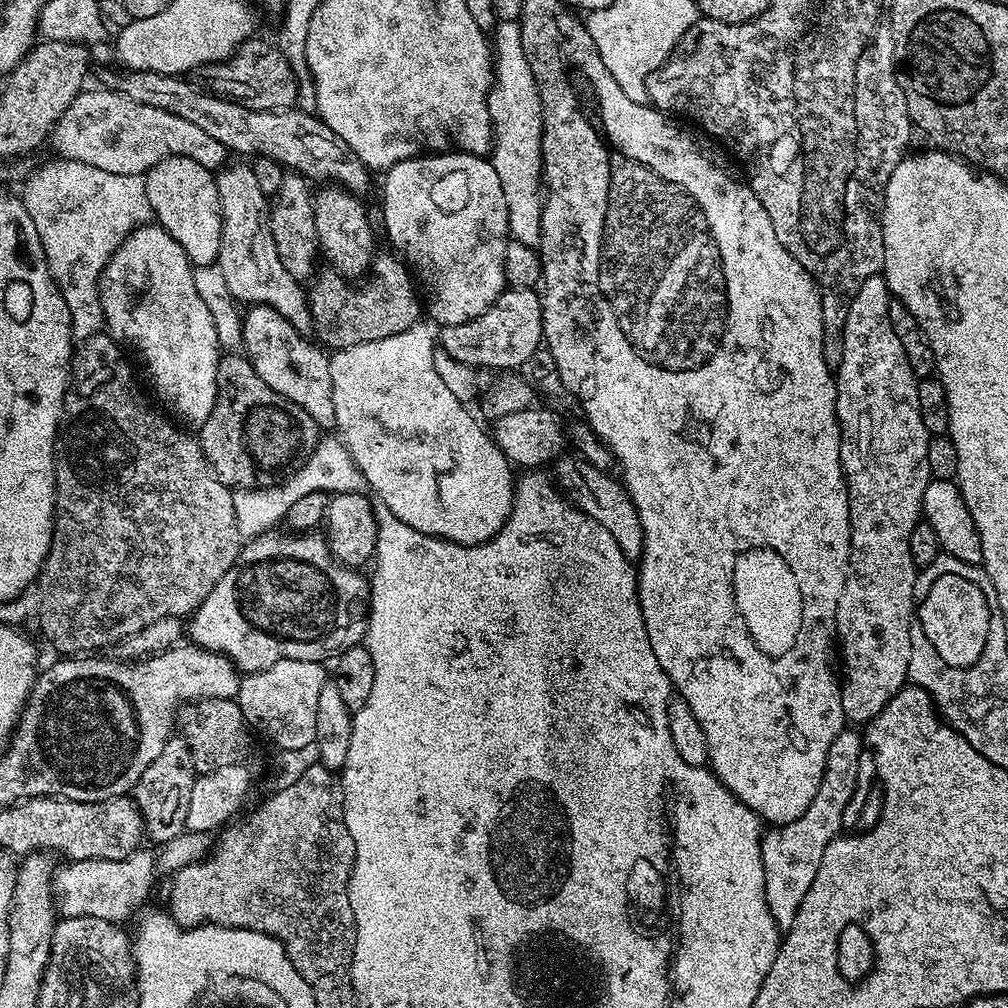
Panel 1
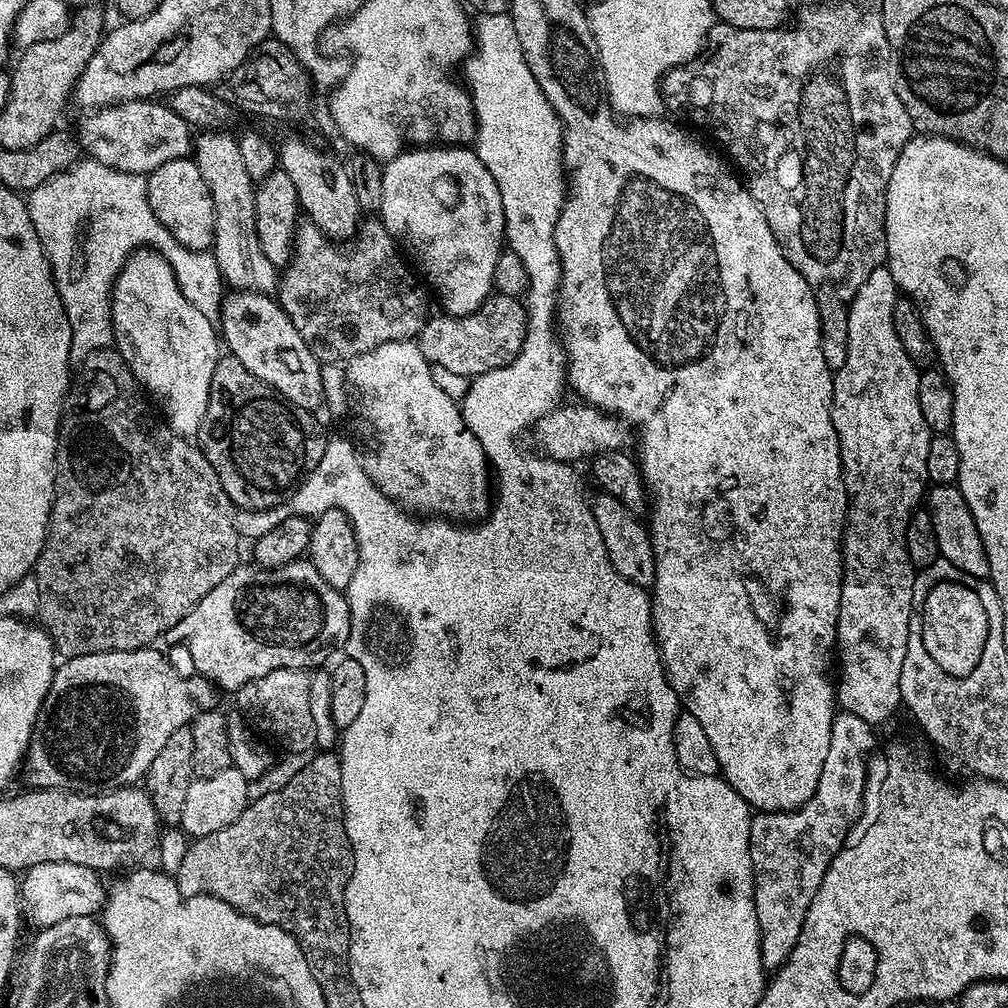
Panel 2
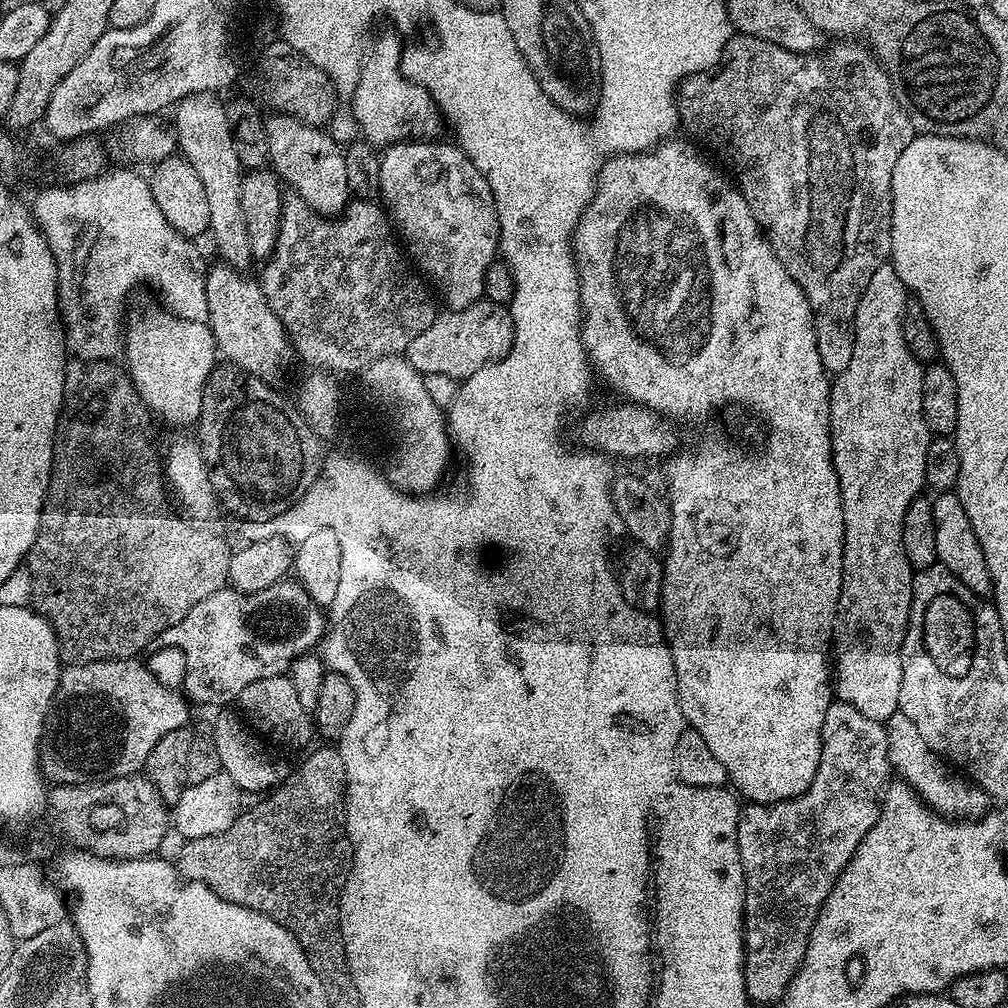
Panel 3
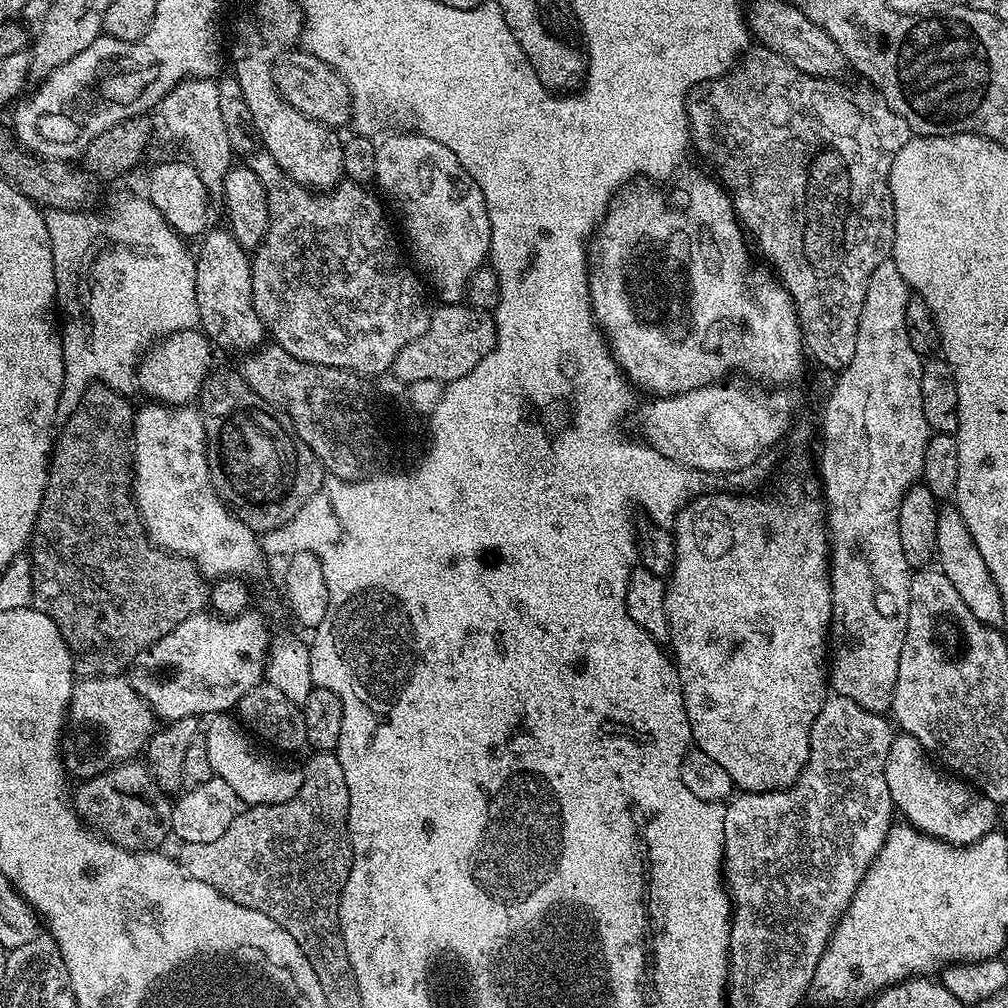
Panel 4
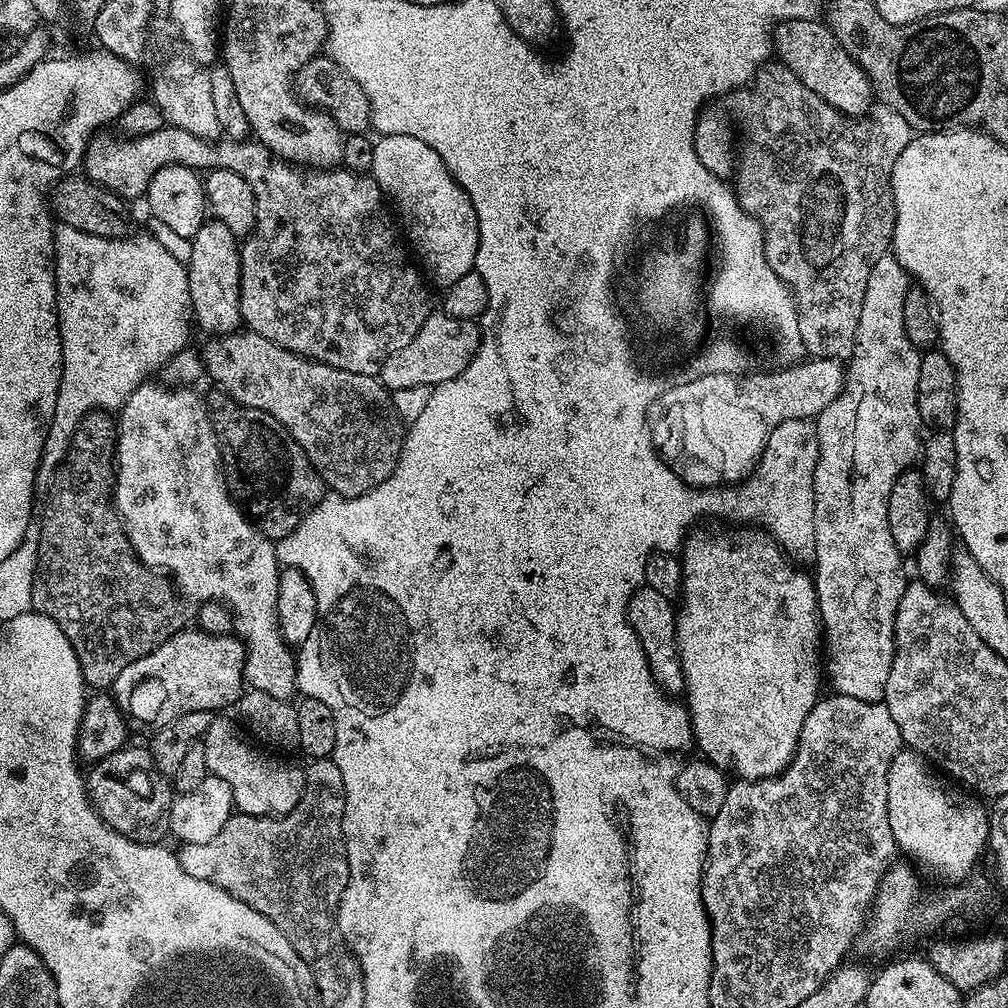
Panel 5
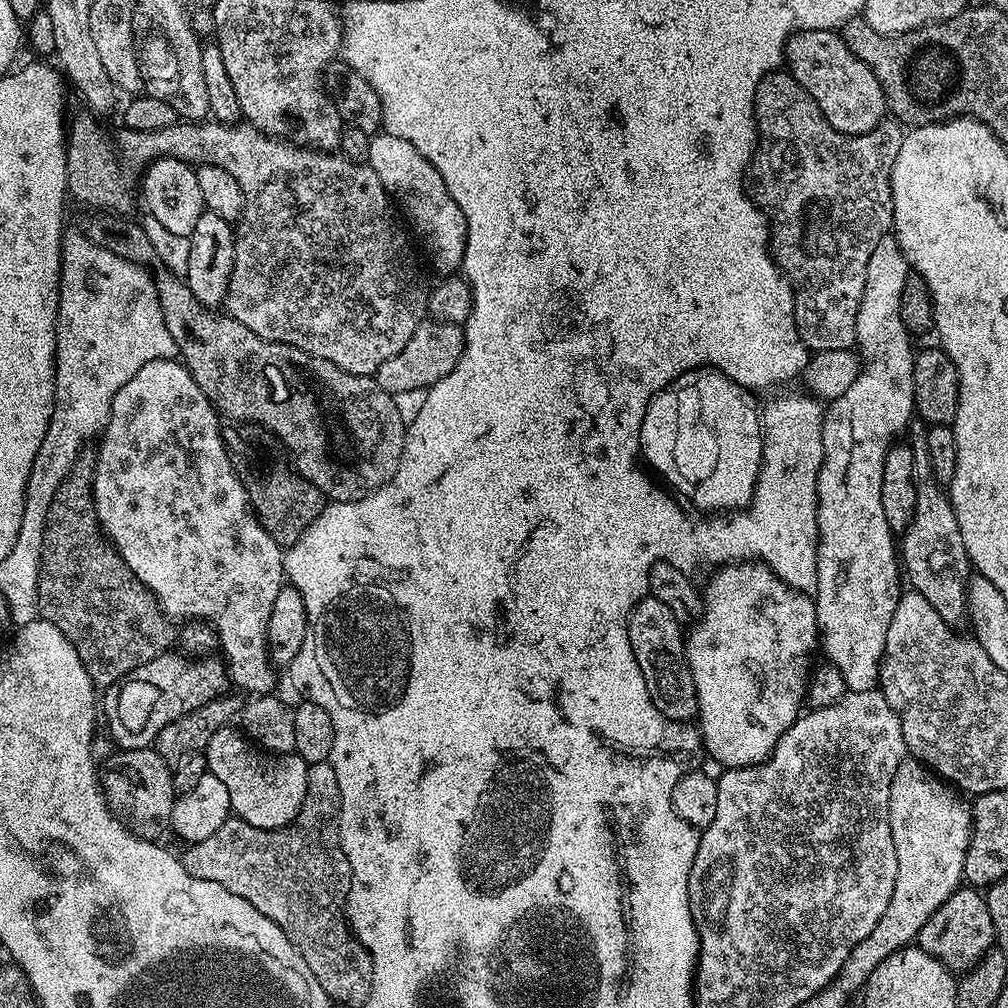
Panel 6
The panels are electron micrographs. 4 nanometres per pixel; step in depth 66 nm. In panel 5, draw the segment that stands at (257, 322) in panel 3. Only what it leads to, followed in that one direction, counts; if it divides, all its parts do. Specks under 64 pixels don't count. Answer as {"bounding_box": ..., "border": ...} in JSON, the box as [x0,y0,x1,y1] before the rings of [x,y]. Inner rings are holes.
{"bounding_box":[186,219,241,337],"border":[[[205,219],[198,234],[190,241],[192,253],[186,256],[188,302],[191,315],[213,337],[227,336],[241,327],[240,250],[238,238],[220,220]]]}

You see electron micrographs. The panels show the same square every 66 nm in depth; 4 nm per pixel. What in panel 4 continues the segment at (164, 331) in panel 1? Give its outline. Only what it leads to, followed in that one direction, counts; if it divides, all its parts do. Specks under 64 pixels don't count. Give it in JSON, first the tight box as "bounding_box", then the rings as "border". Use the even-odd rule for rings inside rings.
{"bounding_box":[138,327,213,405],"border":[[[189,327],[181,332],[172,332],[144,353],[138,369],[138,388],[161,404],[191,405],[199,397],[200,387],[213,367],[212,352],[213,345],[203,331]]]}

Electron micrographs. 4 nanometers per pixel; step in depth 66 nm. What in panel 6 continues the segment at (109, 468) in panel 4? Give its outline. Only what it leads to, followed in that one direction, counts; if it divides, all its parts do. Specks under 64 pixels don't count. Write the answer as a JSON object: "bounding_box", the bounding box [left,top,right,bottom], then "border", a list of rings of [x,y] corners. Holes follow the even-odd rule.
{"bounding_box":[36,455,178,690],"border":[[[77,455],[76,464],[73,465],[70,474],[62,482],[62,486],[58,486],[58,494],[54,494],[54,502],[50,502],[50,514],[46,514],[46,534],[42,538],[42,558],[40,559],[40,577],[38,578],[38,598],[36,601],[40,611],[39,619],[49,620],[51,624],[58,626],[58,630],[62,630],[62,634],[66,634],[66,638],[72,643],[74,650],[78,650],[78,658],[82,658],[82,666],[86,666],[86,674],[90,674],[93,685],[97,689],[107,690],[117,680],[121,680],[123,676],[130,674],[138,666],[163,656],[165,652],[169,651],[177,643],[178,628],[169,617],[160,611],[160,604],[152,597],[152,591],[142,582],[138,582],[138,578],[128,569],[126,562],[122,562],[122,558],[116,553],[116,549],[102,535],[102,529],[96,517],[96,502],[92,498],[94,460],[91,455],[84,455]]]}

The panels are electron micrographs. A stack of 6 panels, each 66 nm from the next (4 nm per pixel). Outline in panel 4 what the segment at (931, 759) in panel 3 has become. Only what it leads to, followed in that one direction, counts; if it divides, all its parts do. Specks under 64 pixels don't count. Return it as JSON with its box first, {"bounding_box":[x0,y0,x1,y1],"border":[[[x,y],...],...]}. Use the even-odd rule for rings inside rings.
{"bounding_box":[886,735,998,846],"border":[[[893,735],[890,742],[890,754],[886,754],[886,786],[890,790],[893,809],[899,815],[901,812],[904,815],[901,817],[907,823],[920,832],[925,832],[927,836],[944,840],[948,844],[957,846],[973,844],[975,840],[982,838],[987,832],[991,832],[997,827],[998,805],[990,798],[986,798],[986,794],[982,794],[963,779],[953,778],[941,771],[930,759],[929,753],[925,752],[920,745],[918,738],[913,736]]]}

